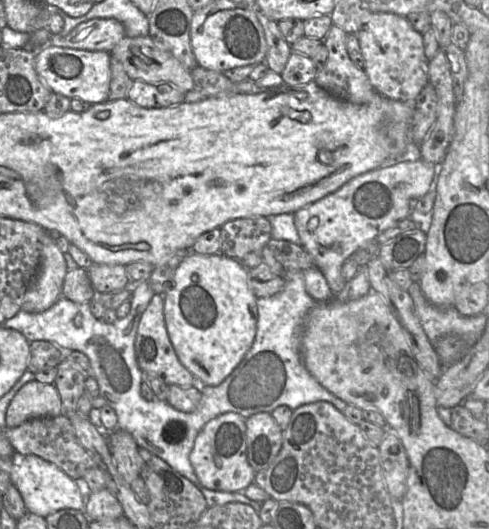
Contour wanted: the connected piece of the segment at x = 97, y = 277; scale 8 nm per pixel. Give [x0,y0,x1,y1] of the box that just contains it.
[87,263,130,294]

